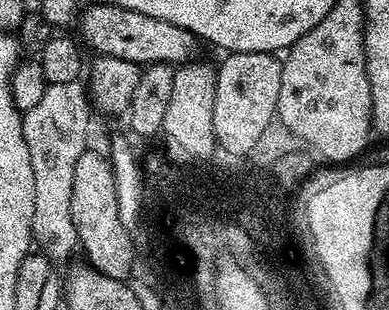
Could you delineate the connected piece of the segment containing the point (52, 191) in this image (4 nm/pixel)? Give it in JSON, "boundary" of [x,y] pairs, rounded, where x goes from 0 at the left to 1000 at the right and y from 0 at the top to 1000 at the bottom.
{"boundary":[[[177,261],[162,271],[123,271],[113,310],[103,316],[90,348],[77,348],[59,365],[57,410],[62,413],[62,452],[72,468],[72,497],[82,526],[82,574],[90,584],[93,642],[85,661],[85,703],[80,771],[103,803],[103,813],[144,865],[172,855],[185,813],[198,810],[201,765],[193,726],[185,723],[185,577],[195,523],[226,477],[226,419],[231,413],[231,368],[237,335],[229,323],[224,281],[208,261]]]}

